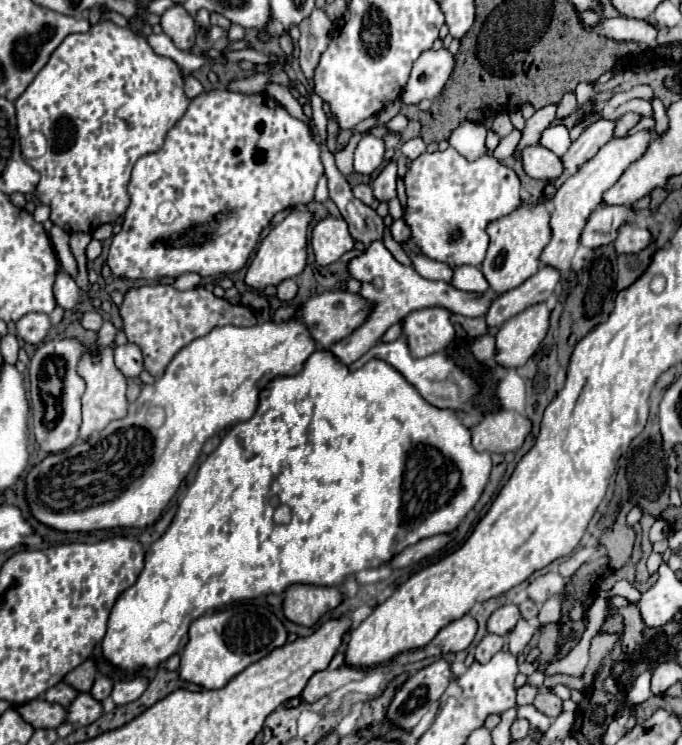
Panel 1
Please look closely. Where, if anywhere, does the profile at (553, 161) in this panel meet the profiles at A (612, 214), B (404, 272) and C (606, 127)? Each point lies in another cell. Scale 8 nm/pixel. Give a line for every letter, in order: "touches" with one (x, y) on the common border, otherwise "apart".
A: apart
B: apart
C: touches (564, 169)

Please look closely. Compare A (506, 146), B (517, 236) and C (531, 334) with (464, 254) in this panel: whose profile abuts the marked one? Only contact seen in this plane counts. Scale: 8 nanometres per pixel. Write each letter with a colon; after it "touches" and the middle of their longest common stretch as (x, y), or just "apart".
A: touches (496, 159)
B: touches (493, 220)
C: apart

